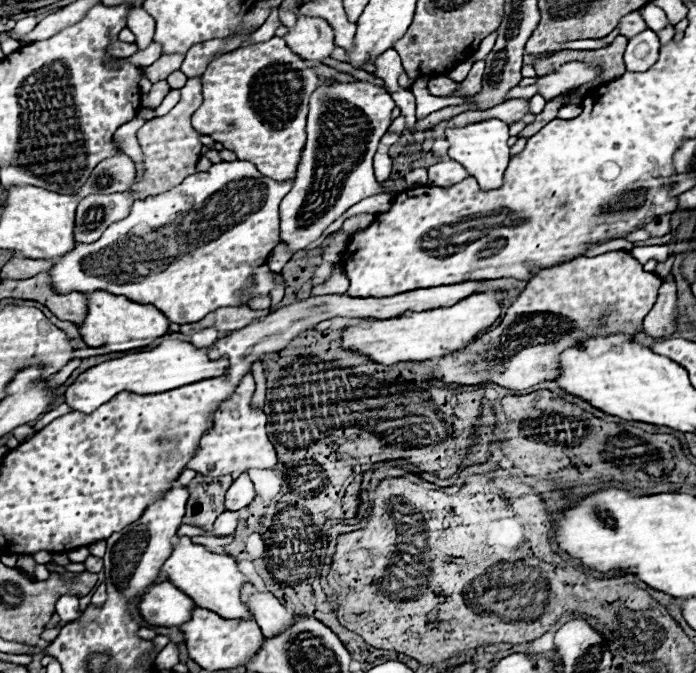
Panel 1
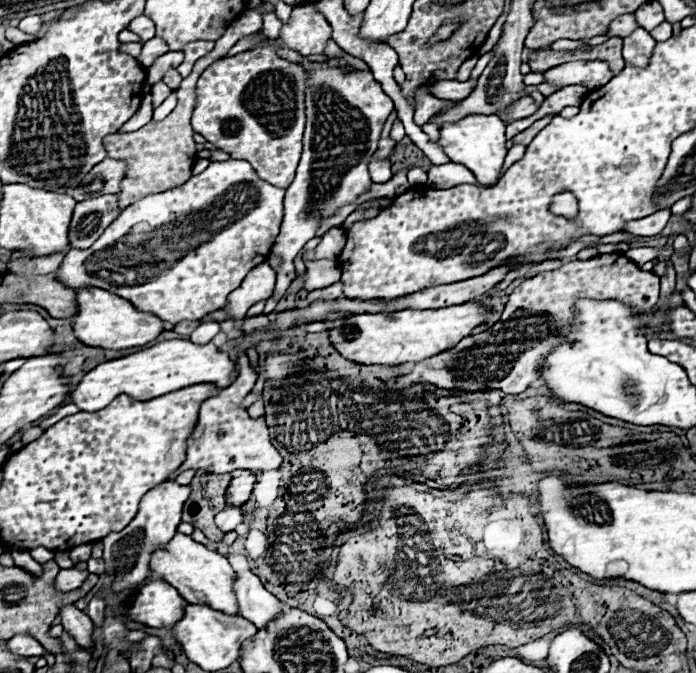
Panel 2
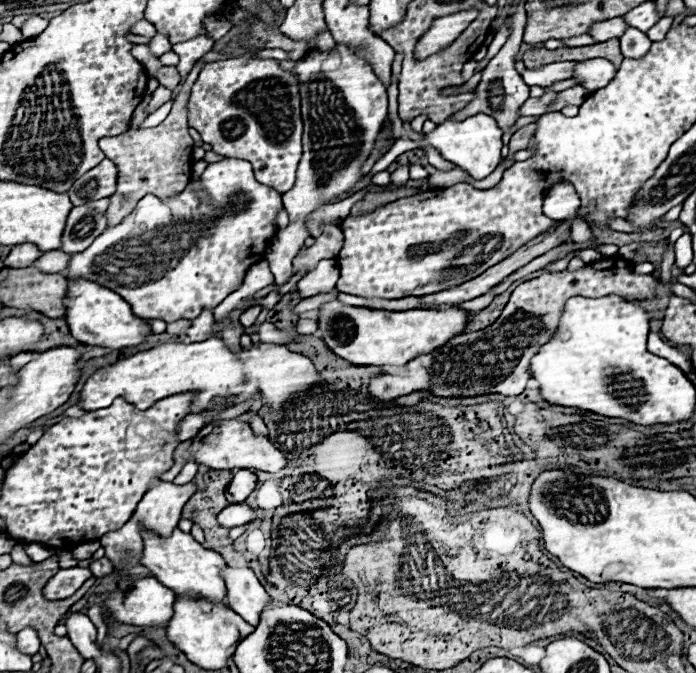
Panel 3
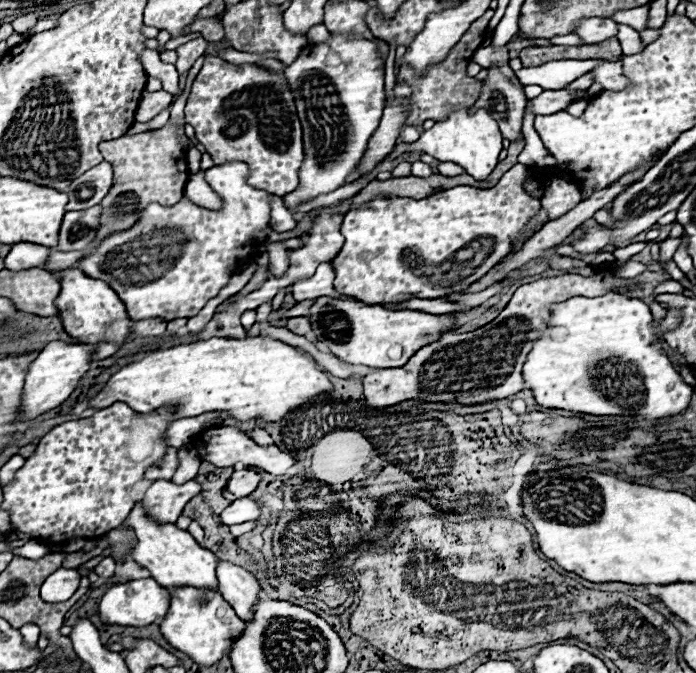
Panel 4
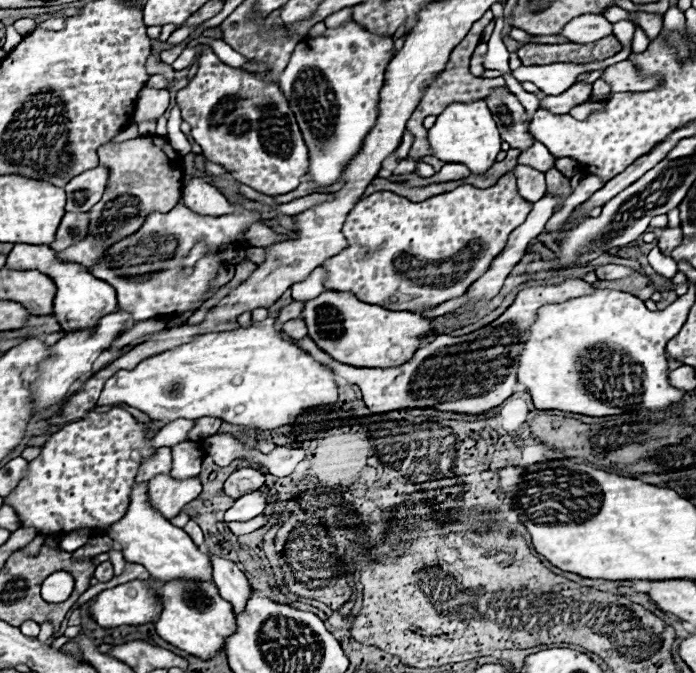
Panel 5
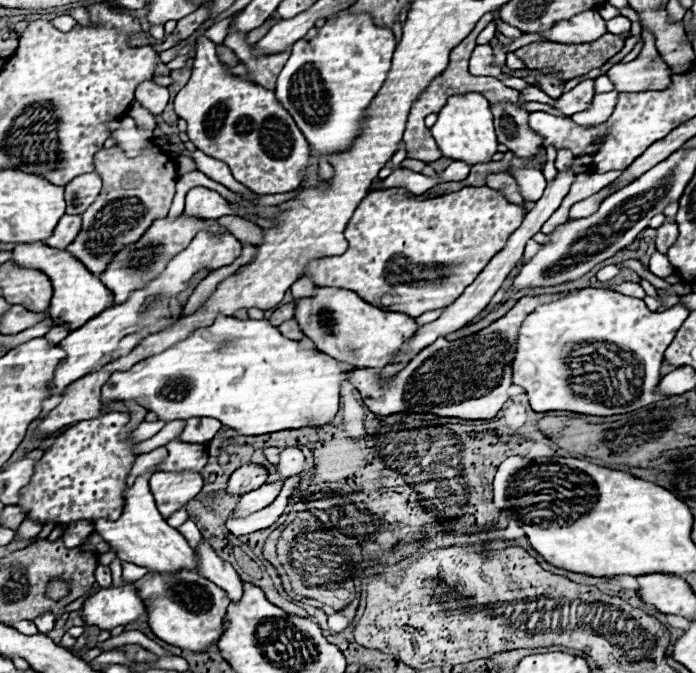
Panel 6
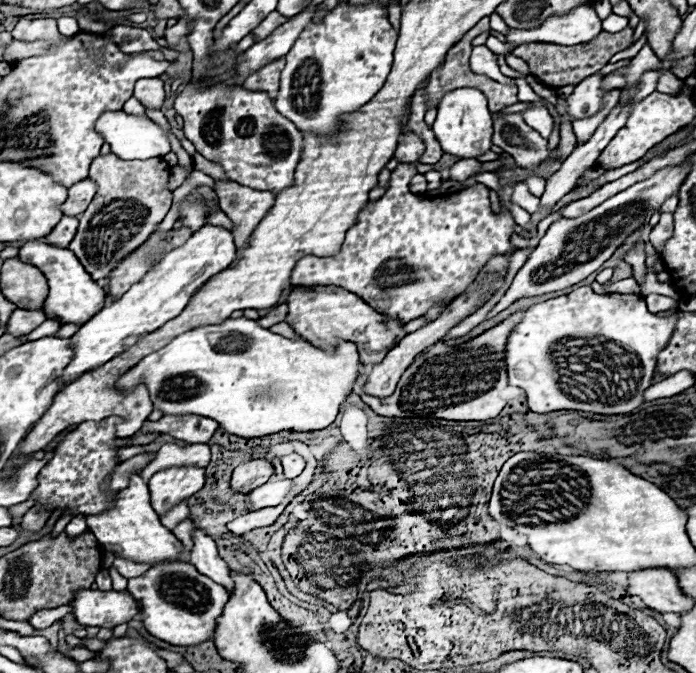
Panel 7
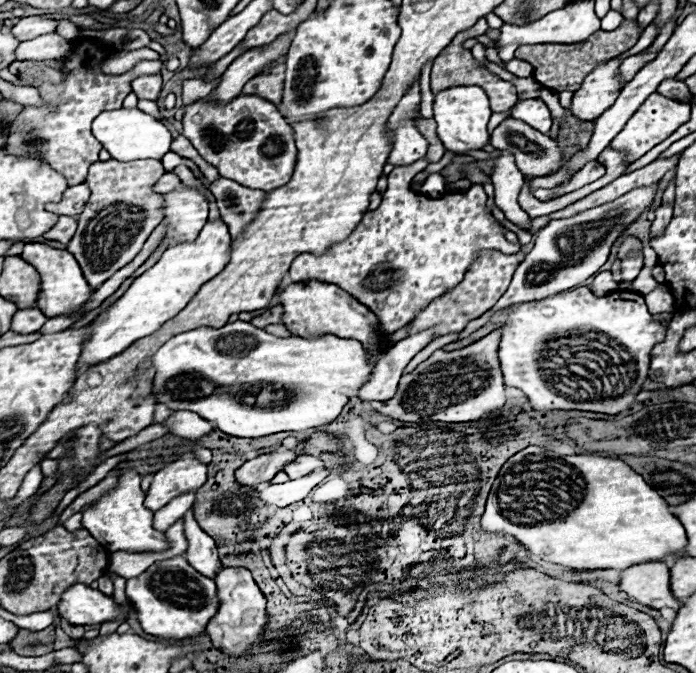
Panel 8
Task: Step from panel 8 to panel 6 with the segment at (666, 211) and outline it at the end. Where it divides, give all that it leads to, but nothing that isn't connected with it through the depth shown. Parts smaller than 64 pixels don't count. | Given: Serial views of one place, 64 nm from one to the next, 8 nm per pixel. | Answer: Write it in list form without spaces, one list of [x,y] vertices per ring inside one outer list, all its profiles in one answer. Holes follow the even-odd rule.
[[[666,218],[666,222],[658,228],[658,234],[656,234],[656,240],[654,240],[656,242],[656,250],[666,254],[668,248],[676,242],[676,236],[678,236],[678,226],[670,218]]]

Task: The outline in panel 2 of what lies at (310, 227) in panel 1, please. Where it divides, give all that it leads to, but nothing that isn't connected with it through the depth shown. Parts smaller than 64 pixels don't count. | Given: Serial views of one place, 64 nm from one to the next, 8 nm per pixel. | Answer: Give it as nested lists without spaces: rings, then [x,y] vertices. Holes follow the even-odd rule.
[[[314,66],[308,70],[308,90],[306,90],[306,130],[304,130],[304,150],[302,160],[296,170],[294,182],[288,186],[284,196],[284,218],[280,226],[280,234],[276,238],[276,244],[272,246],[270,256],[280,256],[282,264],[276,270],[278,282],[272,297],[279,300],[290,282],[294,280],[294,258],[302,250],[302,246],[316,236],[316,230],[320,226],[320,220],[330,218],[336,214],[338,208],[354,202],[358,196],[370,190],[372,180],[368,172],[368,162],[372,154],[378,148],[380,132],[384,128],[384,122],[388,120],[390,112],[394,110],[394,102],[384,94],[382,86],[372,78],[370,70],[320,70],[320,66]]]

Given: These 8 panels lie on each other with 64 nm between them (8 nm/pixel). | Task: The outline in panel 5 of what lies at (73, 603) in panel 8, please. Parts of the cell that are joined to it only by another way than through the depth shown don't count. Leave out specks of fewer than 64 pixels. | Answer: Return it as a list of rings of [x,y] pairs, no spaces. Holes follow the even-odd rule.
[[[132,580],[102,590],[90,606],[90,616],[102,628],[140,626],[160,616],[160,598],[146,580]]]

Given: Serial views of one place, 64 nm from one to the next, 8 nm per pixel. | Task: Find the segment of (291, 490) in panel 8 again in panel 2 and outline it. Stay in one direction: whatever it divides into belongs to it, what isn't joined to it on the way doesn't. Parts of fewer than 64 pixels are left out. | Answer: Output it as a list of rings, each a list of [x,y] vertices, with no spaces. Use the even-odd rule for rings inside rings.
[[[226,508],[216,516],[216,526],[222,532],[232,532],[232,530],[236,530],[238,524],[242,524],[242,520],[244,520],[244,516],[242,516],[240,508]]]

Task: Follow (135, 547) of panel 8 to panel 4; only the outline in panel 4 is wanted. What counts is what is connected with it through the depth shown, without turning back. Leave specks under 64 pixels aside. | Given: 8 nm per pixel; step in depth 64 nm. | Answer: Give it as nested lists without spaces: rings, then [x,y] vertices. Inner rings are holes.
[[[140,502],[134,506],[132,514],[126,518],[124,526],[134,528],[134,534],[138,538],[136,548],[130,552],[130,556],[150,570],[152,578],[164,586],[164,588],[178,588],[178,586],[194,586],[194,588],[212,588],[218,592],[218,580],[214,576],[216,564],[220,562],[210,550],[202,548],[192,534],[186,530],[176,528],[174,524],[158,524],[152,522],[148,516],[144,516]]]

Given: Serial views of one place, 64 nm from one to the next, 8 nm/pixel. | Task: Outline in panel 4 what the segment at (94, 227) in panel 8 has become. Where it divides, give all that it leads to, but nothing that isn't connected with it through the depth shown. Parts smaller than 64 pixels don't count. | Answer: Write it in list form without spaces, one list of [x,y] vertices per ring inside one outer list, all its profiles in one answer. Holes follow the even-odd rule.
[[[166,122],[166,126],[158,130],[148,130],[140,132],[134,136],[120,136],[116,140],[104,140],[100,142],[100,152],[106,162],[112,164],[114,168],[114,184],[108,196],[100,202],[102,212],[100,212],[100,224],[102,228],[96,234],[96,240],[80,252],[60,252],[54,250],[48,256],[48,262],[44,264],[44,270],[48,272],[58,272],[72,268],[82,256],[92,252],[92,248],[106,238],[110,232],[130,228],[138,220],[138,212],[148,204],[148,202],[158,202],[162,206],[172,206],[184,196],[184,186],[190,178],[188,174],[188,164],[186,164],[186,148],[180,142],[178,136],[178,126],[172,122]]]

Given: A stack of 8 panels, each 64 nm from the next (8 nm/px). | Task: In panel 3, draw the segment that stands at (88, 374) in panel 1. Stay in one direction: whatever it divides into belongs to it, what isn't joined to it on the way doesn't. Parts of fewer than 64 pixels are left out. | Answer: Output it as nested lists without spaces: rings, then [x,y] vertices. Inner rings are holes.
[[[208,338],[204,342],[182,344],[170,342],[160,344],[156,348],[138,352],[130,358],[118,360],[112,366],[104,366],[96,370],[82,386],[80,406],[86,412],[94,412],[100,408],[108,408],[118,396],[124,396],[130,404],[138,408],[148,408],[156,400],[162,400],[172,394],[200,390],[200,396],[192,402],[192,412],[198,414],[212,404],[214,396],[236,396],[234,404],[244,402],[246,398],[260,392],[260,402],[272,410],[282,410],[286,402],[308,392],[312,386],[322,384],[314,364],[310,358],[290,352],[282,344],[270,344],[266,348],[254,346],[240,354],[234,354],[222,340]]]

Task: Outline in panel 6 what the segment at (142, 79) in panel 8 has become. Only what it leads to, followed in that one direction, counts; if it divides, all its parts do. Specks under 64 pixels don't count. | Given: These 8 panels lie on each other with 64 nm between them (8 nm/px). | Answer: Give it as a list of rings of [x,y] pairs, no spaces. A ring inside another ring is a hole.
[[[152,80],[142,82],[136,88],[136,100],[140,102],[142,108],[146,108],[150,114],[158,116],[164,112],[166,104],[168,104],[168,90],[164,86],[154,84]]]

